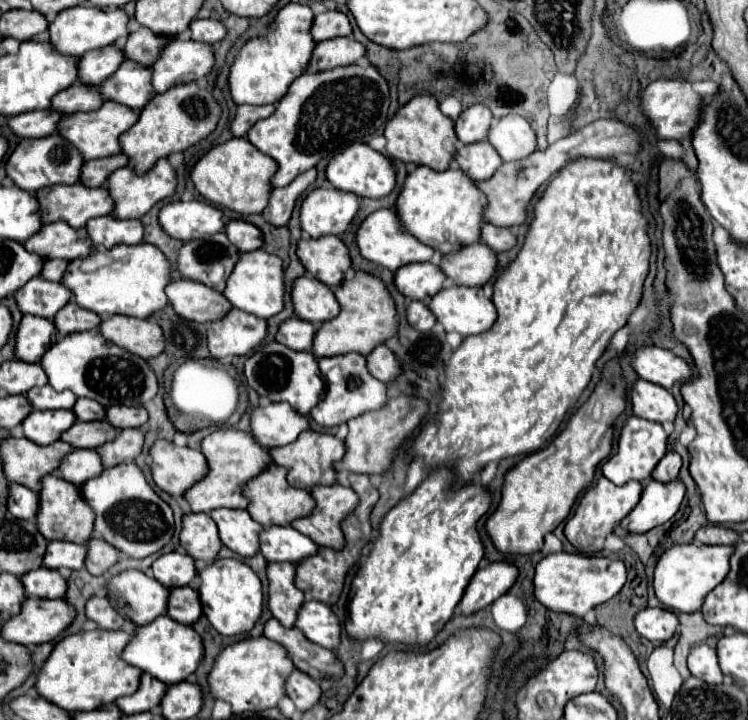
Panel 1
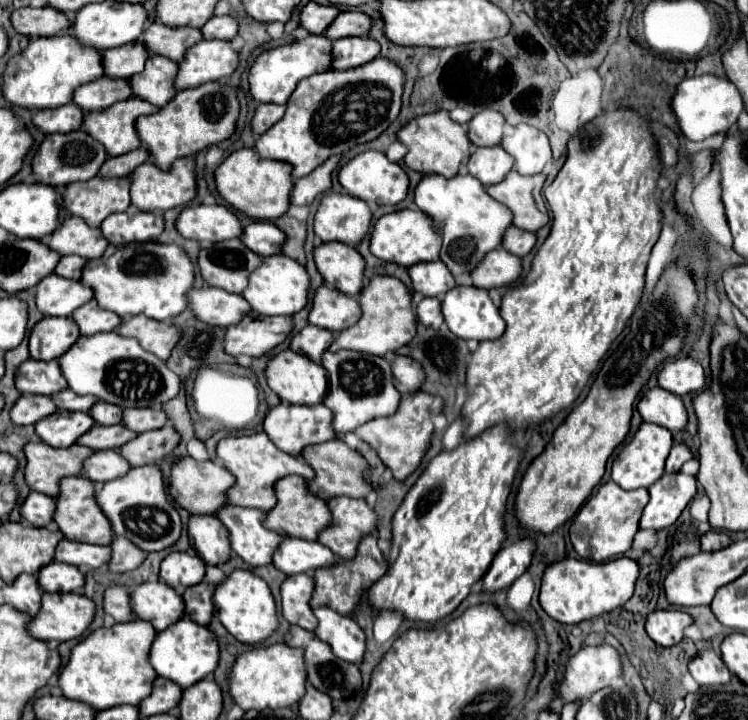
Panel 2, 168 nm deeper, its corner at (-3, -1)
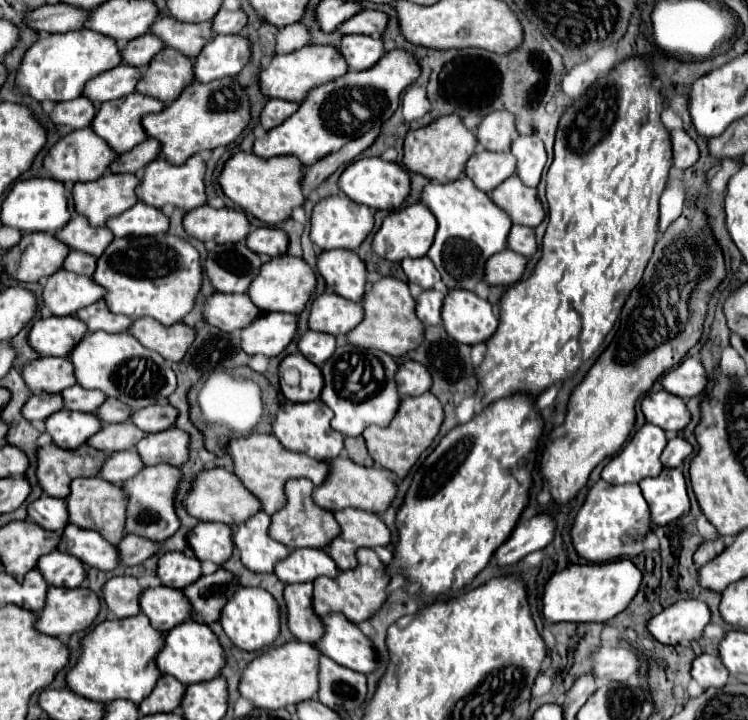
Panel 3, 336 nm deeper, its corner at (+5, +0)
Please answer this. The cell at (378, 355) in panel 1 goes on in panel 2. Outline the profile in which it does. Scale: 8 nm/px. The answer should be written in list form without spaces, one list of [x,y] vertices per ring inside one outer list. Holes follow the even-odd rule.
[[[395,355],[391,361],[391,371],[395,377],[395,387],[401,395],[419,391],[419,383],[423,383],[423,369],[411,357]]]

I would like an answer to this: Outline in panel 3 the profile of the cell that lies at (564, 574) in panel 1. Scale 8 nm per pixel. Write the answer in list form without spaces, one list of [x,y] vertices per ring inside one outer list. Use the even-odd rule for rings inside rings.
[[[627,560],[607,564],[571,564],[563,572],[551,576],[543,594],[543,614],[551,622],[601,622],[623,612],[641,586],[639,568]]]

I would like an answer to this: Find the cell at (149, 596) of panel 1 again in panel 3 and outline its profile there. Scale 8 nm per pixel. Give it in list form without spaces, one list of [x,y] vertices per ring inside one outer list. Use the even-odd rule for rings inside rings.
[[[165,586],[147,588],[141,594],[141,612],[151,620],[151,626],[163,634],[191,618],[191,602],[181,590]]]

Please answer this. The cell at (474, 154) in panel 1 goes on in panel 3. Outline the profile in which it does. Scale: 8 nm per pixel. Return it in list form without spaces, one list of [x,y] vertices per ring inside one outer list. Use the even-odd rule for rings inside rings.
[[[481,150],[473,154],[465,166],[465,176],[469,176],[473,184],[487,194],[513,174],[515,174],[515,156],[511,156],[509,152]]]

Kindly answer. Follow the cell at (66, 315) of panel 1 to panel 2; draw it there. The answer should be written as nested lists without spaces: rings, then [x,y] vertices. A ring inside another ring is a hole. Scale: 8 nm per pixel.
[[[91,299],[85,305],[81,305],[79,309],[75,309],[71,319],[77,323],[81,335],[95,335],[95,333],[101,333],[101,331],[115,331],[121,323],[119,315],[99,309],[95,299]]]

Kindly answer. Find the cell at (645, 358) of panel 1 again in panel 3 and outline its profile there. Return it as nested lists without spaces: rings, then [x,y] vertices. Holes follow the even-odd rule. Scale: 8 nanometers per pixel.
[[[685,358],[679,366],[671,368],[665,376],[663,376],[663,388],[679,398],[693,398],[699,396],[705,386],[707,386],[707,372],[701,364],[701,360],[695,358]]]

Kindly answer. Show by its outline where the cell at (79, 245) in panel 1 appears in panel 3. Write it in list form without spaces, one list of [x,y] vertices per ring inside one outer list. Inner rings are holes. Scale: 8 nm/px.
[[[75,214],[71,222],[55,234],[71,250],[81,250],[91,256],[101,256],[103,250],[113,242],[113,232],[109,228],[93,228],[89,220],[81,214]]]

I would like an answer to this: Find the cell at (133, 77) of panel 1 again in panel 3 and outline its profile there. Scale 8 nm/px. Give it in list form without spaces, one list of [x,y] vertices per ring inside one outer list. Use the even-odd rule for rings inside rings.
[[[165,48],[141,72],[143,78],[137,84],[137,92],[169,104],[193,82],[193,60],[175,48]]]

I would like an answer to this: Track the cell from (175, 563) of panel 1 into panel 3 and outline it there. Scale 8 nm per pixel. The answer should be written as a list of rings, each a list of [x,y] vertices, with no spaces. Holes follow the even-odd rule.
[[[167,552],[159,558],[157,576],[163,586],[183,590],[201,576],[201,562],[183,552]]]

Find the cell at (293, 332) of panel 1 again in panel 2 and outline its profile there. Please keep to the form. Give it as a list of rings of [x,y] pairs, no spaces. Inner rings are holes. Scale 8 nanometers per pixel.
[[[305,325],[297,335],[291,339],[291,351],[309,357],[311,361],[319,363],[323,351],[329,349],[333,343],[333,333],[315,325]]]

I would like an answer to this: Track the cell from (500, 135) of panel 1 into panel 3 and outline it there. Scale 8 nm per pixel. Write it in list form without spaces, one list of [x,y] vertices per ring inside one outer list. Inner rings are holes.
[[[517,136],[511,144],[511,154],[517,158],[517,176],[523,184],[537,188],[547,162],[543,142],[537,136]]]

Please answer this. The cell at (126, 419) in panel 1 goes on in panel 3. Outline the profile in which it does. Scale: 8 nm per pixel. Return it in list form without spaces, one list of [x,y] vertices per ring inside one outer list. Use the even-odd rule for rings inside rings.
[[[155,404],[147,406],[143,410],[133,412],[131,422],[137,424],[143,432],[161,432],[167,430],[175,424],[177,420],[177,410],[169,404]]]

